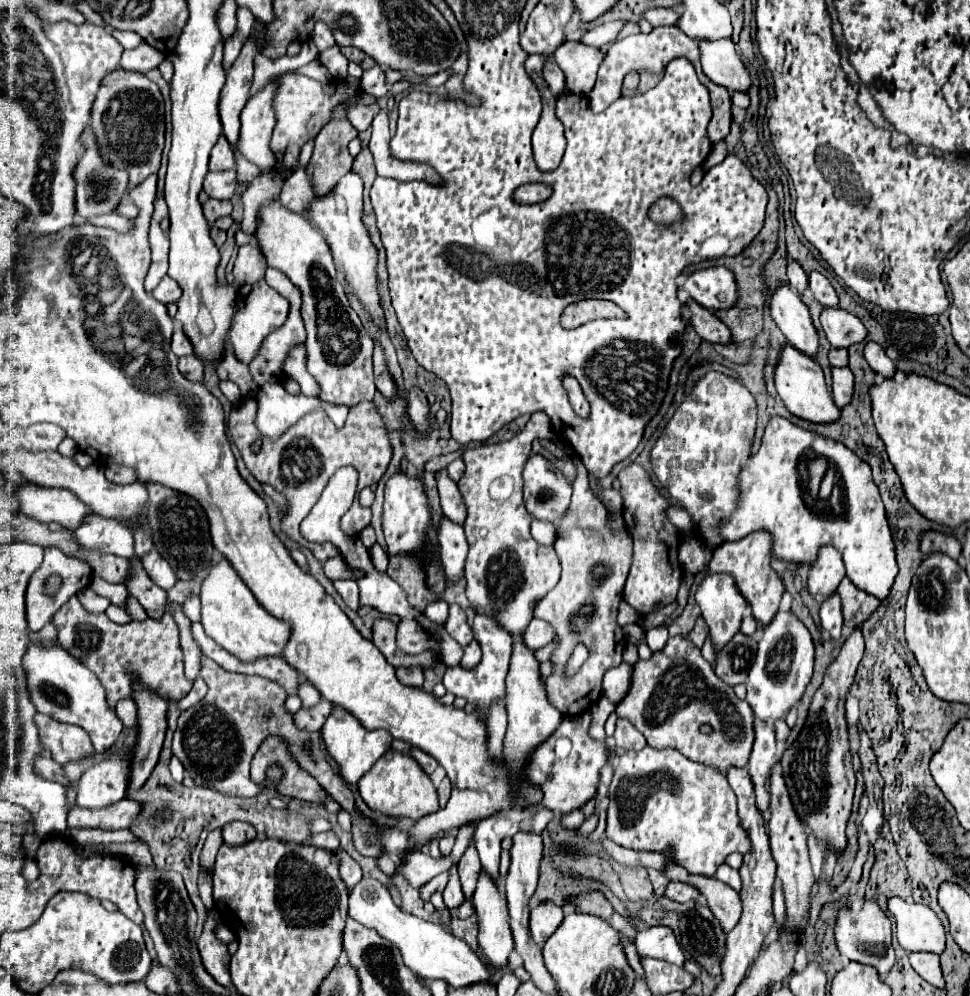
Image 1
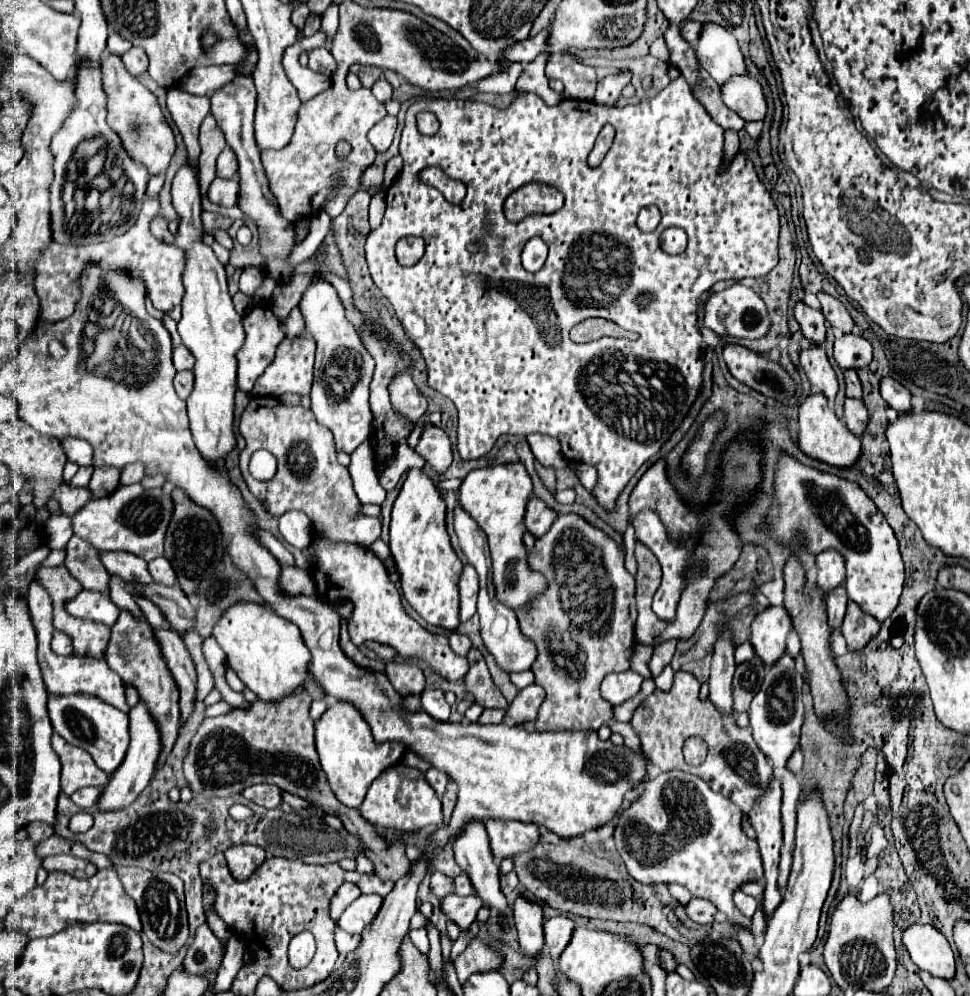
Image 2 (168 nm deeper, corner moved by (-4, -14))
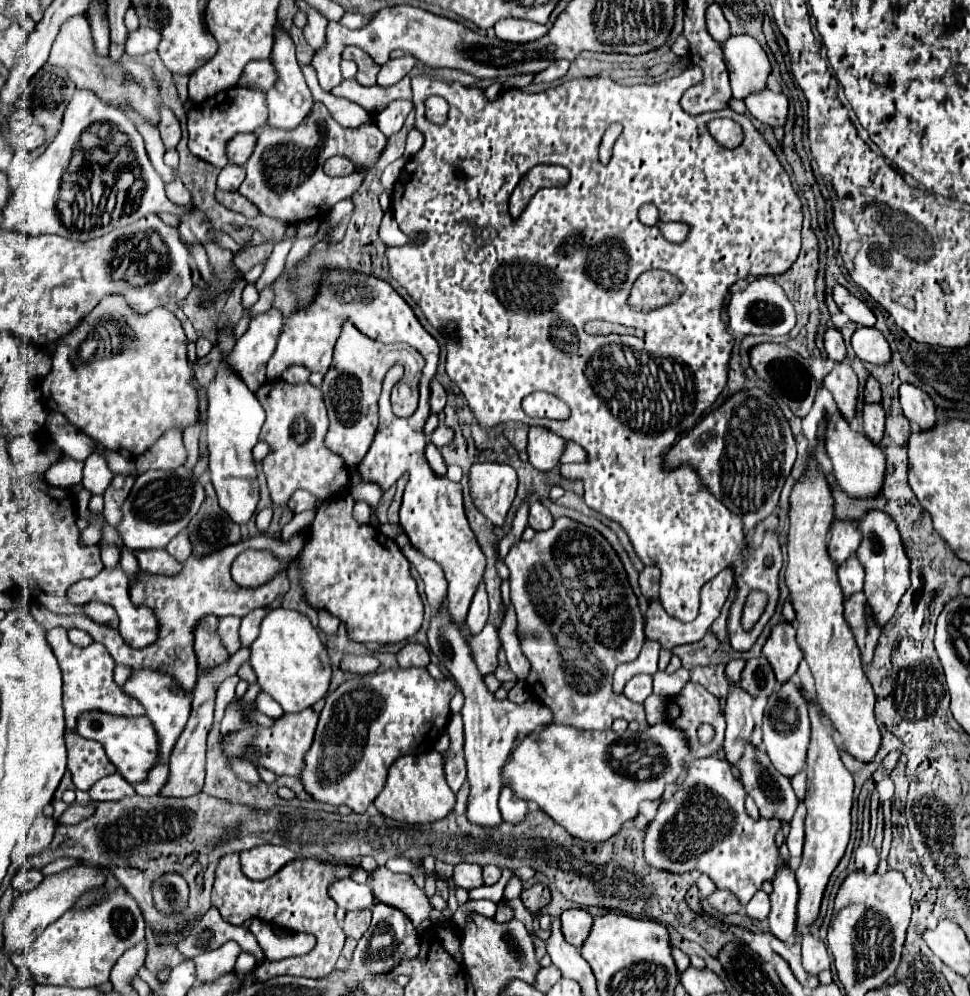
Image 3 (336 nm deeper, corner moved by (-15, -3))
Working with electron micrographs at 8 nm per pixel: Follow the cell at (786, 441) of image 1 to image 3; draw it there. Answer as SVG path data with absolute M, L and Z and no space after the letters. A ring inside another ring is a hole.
M871 509L865 513L863 519L857 521L857 527L859 527L861 537L863 537L861 545L859 545L859 555L857 555L865 567L865 589L863 589L863 593L867 595L867 603L873 609L875 621L879 625L885 625L893 617L897 603L901 601L907 587L911 585L907 553L905 553L899 529L895 527L895 521L887 513L883 513L879 509Z

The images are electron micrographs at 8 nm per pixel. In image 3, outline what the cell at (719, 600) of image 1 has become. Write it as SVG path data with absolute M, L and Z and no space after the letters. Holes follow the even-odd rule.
M729 683L725 699L725 755L731 765L737 765L743 755L743 743L751 737L755 719L751 715L751 695L739 683Z

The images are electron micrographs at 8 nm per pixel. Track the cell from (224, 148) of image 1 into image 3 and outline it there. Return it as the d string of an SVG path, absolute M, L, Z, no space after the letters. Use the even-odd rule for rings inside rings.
M239 133L235 135L229 143L227 143L227 159L235 165L243 165L247 163L247 159L251 157L251 151L255 147L255 133Z

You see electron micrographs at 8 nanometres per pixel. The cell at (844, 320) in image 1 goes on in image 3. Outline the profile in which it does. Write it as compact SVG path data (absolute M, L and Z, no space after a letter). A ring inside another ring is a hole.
M859 327L851 337L851 347L861 361L883 365L891 359L889 343L875 327Z

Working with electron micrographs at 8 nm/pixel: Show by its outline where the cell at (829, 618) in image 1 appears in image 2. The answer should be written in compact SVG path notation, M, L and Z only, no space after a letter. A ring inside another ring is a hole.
M838 586L826 594L828 622L834 630L840 630L840 622L844 620L844 614L846 614L846 602L848 602L848 594L844 586Z

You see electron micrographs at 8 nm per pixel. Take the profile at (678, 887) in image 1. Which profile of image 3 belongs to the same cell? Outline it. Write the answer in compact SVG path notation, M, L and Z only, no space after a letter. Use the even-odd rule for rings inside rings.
M715 889L715 891L707 897L707 901L709 901L709 905L711 905L715 911L719 911L719 913L723 913L723 915L739 913L739 911L741 911L739 901L737 901L737 899L735 899L735 895L733 895L733 893L729 893L729 891Z

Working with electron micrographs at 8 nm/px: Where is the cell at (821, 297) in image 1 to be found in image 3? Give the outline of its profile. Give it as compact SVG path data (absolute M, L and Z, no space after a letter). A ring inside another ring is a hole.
M835 285L833 287L833 299L837 303L837 307L857 325L865 325L865 327L873 327L875 325L875 315L871 313L871 309L859 301L855 295L851 295L843 285Z

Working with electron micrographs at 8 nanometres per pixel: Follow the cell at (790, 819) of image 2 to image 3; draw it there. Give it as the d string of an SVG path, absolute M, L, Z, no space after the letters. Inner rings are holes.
M799 801L797 805L797 811L793 815L793 821L791 821L791 833L787 837L787 847L789 847L789 853L791 857L801 857L801 851L803 851L804 837L805 837L805 818L807 810L803 801Z

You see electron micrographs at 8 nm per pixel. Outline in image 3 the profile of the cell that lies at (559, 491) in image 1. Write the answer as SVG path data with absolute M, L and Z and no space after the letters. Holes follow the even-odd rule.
M533 501L529 509L529 527L533 527L535 531L545 531L551 525L553 525L553 517L549 509L541 501Z

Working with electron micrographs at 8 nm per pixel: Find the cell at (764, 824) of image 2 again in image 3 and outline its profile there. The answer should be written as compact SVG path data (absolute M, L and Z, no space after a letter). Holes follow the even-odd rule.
M781 861L779 871L773 879L773 893L771 899L771 913L767 917L769 931L785 943L795 943L795 911L797 911L797 883L793 869Z

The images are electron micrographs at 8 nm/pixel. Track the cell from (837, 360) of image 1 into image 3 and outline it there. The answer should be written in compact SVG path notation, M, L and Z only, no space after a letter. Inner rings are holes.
M873 375L867 377L863 393L865 393L865 403L879 403L881 401L881 389L879 389L879 383L873 379Z

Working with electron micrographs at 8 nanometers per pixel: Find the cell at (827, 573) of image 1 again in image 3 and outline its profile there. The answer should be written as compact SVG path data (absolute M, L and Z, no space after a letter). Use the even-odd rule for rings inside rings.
M837 521L833 525L833 535L827 545L829 557L841 565L847 557L855 555L857 547L861 543L861 533L857 531L857 525L853 521Z

